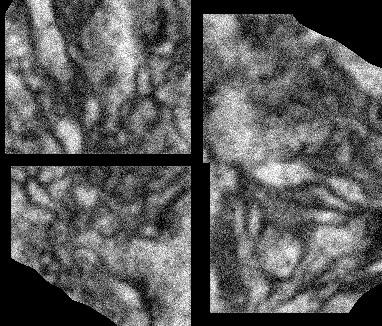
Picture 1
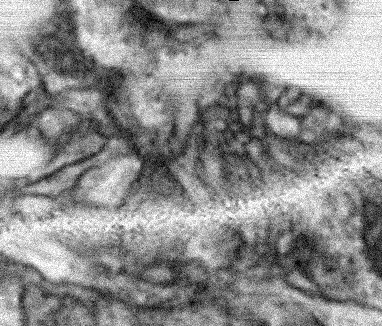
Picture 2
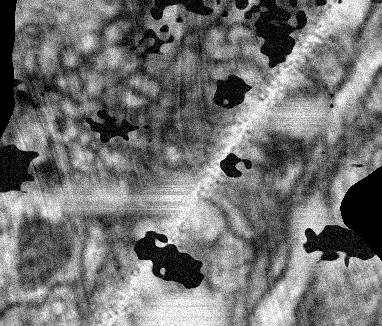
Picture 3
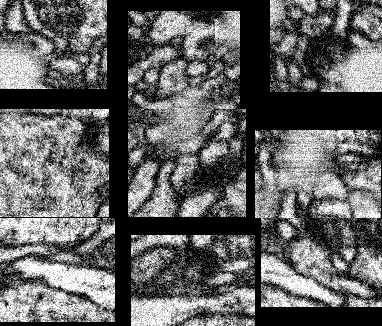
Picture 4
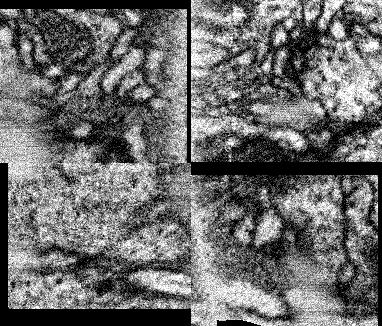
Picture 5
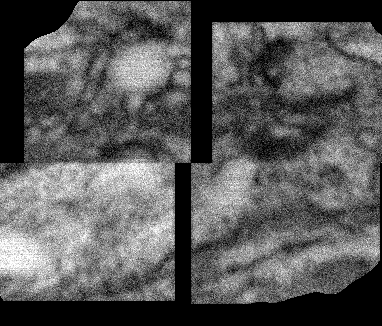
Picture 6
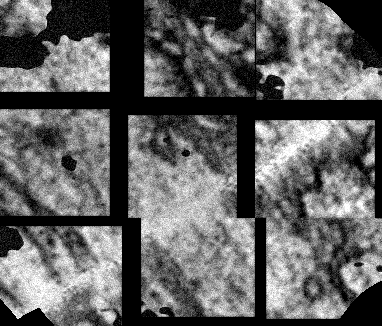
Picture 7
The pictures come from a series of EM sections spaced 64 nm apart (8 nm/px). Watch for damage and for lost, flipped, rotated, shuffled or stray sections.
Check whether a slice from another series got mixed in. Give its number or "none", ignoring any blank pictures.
none

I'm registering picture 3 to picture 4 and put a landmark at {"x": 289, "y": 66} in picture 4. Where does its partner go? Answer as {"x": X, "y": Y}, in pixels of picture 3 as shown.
{"x": 127, "y": 83}

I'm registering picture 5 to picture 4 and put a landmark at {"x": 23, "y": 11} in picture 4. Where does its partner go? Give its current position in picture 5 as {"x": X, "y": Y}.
{"x": 42, "y": 46}

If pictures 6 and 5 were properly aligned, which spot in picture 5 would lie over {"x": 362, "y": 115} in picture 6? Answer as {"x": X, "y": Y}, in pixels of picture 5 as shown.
{"x": 368, "y": 153}

